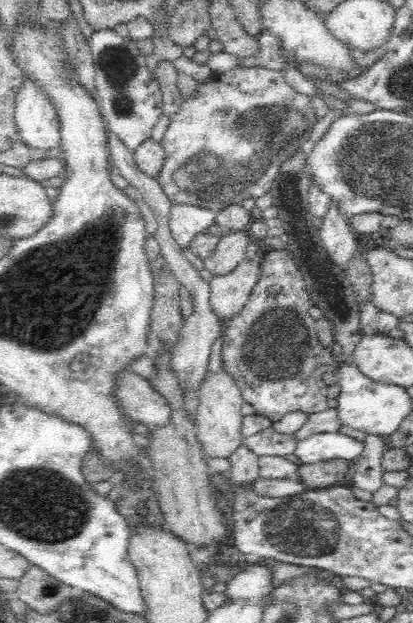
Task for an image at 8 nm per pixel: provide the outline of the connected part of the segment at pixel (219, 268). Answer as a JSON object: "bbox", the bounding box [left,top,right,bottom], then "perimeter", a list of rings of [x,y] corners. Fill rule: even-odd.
{"bbox":[204,231,249,276],"perimeter":[[[245,231],[225,234],[214,252],[204,260],[204,268],[213,276],[230,274],[245,259],[246,246],[249,240]]]}

